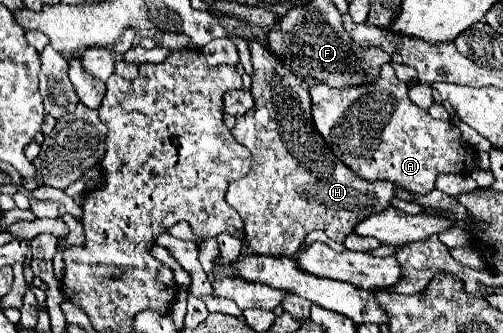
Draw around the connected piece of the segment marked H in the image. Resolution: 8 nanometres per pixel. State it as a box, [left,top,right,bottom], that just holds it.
[225,37,399,257]

